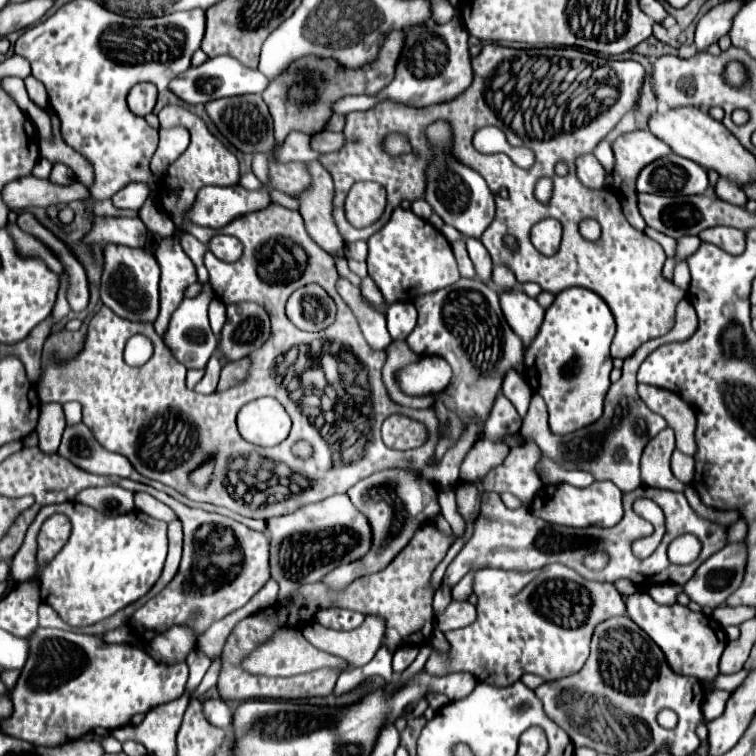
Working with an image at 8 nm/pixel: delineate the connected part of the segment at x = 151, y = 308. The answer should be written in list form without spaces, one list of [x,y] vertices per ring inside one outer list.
[[[107,244],[103,250],[105,270],[101,280],[101,300],[117,316],[131,322],[155,322],[159,314],[159,264],[153,252]]]

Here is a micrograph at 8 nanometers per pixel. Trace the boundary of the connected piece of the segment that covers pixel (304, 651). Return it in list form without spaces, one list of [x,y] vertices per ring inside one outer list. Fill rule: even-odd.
[[[282,628],[271,636],[271,640],[265,640],[259,644],[253,652],[249,652],[243,662],[243,670],[249,674],[263,674],[263,676],[297,676],[313,672],[317,668],[335,668],[337,672],[345,672],[349,664],[343,658],[337,658],[333,654],[327,654],[323,650],[317,650],[303,637],[300,630],[295,628]]]

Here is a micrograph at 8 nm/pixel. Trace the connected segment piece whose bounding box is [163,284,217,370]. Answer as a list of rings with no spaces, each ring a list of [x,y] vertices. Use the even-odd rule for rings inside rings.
[[[209,284],[203,286],[203,292],[197,298],[185,298],[179,310],[175,310],[169,330],[163,338],[165,344],[171,348],[171,352],[175,354],[175,358],[189,370],[203,370],[207,366],[207,360],[217,348],[217,338],[213,336],[209,328],[209,320],[207,320],[207,308],[209,308],[211,298],[213,298],[213,290]]]

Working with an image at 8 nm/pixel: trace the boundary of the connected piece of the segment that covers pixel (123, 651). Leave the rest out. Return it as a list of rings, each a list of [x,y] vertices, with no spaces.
[[[37,628],[31,634],[29,660],[21,670],[17,686],[11,690],[13,716],[1,720],[1,732],[13,738],[21,738],[35,746],[59,746],[81,738],[95,728],[115,730],[131,722],[139,712],[147,712],[159,704],[179,698],[187,684],[187,664],[163,664],[155,660],[149,652],[133,644],[109,644],[101,636],[63,632],[55,628]]]

